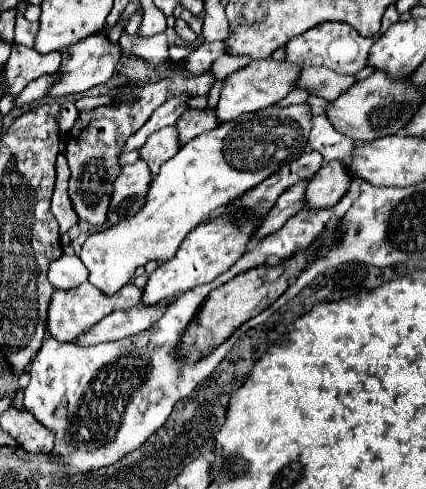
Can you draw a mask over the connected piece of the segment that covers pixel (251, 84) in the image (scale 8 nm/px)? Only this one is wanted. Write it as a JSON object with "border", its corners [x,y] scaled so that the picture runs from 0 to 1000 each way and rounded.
{"border":[[[596,123],[582,135],[573,135],[568,143],[540,151],[531,160],[531,172],[516,188],[516,209],[507,221],[512,245],[549,245],[559,241],[568,229],[601,229],[610,221],[624,221],[634,213],[657,209],[676,188],[685,188],[700,172],[700,160],[709,151],[714,139],[704,139],[704,131],[676,127],[676,123]]]}

